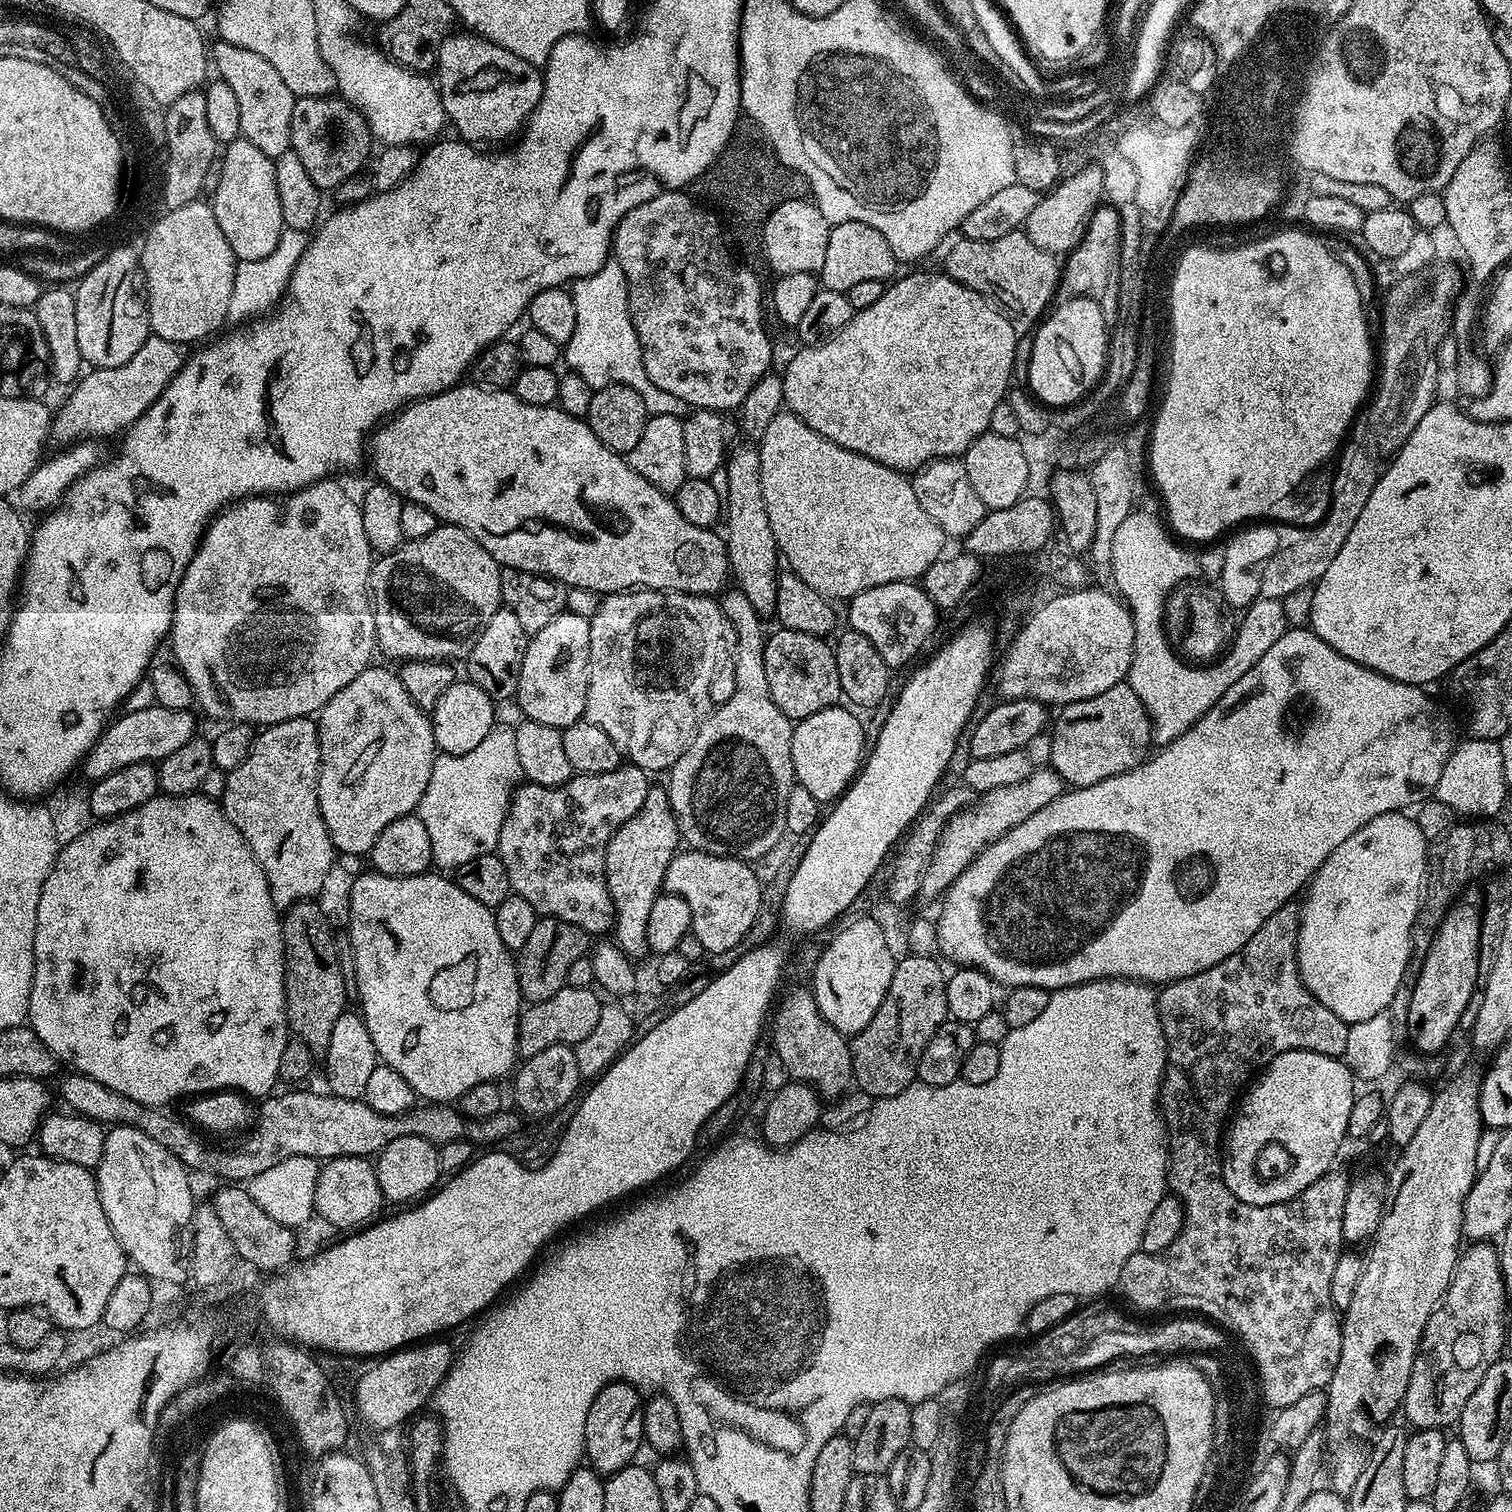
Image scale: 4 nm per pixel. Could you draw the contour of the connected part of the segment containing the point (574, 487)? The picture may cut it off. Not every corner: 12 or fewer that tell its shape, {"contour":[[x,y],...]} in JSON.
{"contour":[[461,382],[375,479],[496,563],[710,596],[728,546],[587,419]]}

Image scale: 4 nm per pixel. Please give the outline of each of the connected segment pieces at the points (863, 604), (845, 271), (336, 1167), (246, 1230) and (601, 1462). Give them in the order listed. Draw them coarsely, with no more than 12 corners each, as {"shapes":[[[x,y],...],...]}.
{"shapes":[[[913,581],[847,601],[851,631],[900,670],[931,638],[939,609]],[[874,226],[828,229],[818,280],[847,294],[891,281],[898,258]],[[371,1159],[321,1167],[315,1215],[359,1230],[385,1204]],[[247,1187],[211,1204],[237,1257],[261,1273],[293,1263],[297,1233],[274,1222]],[[607,1384],[590,1402],[587,1463],[607,1478],[644,1444],[642,1393]]]}

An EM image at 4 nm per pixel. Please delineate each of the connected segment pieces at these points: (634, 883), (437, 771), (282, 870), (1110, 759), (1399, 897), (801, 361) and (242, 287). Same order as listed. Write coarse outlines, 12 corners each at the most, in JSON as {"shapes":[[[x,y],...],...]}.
{"shapes":[[[670,810],[610,838],[604,877],[614,941],[649,955],[650,906],[682,841]],[[515,727],[437,755],[418,815],[432,863],[496,852],[521,783]],[[267,725],[222,807],[277,909],[319,897],[332,847],[320,729]],[[1127,682],[1065,704],[1050,766],[1072,788],[1144,763],[1146,706]],[[1387,812],[1299,905],[1306,990],[1349,1025],[1404,978],[1430,841]],[[912,272],[789,358],[787,411],[895,472],[963,457],[1018,328]],[[285,228],[266,258],[239,261],[228,320],[284,299],[309,237]]]}

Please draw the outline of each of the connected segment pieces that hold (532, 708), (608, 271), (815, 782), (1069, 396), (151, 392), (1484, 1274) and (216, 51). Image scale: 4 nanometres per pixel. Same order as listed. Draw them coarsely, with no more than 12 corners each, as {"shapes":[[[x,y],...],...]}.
{"shapes":[[[589,617],[531,633],[514,697],[561,730],[584,719]],[[615,258],[575,281],[563,363],[593,390],[638,390],[649,416],[688,404],[658,390]],[[833,706],[792,729],[792,770],[821,802],[862,767],[864,725]],[[1086,298],[1036,330],[1027,387],[1045,406],[1083,401],[1110,328]],[[150,334],[130,362],[92,368],[53,415],[71,446],[123,433],[182,370]],[[1472,1242],[1426,1322],[1402,1413],[1455,1425],[1501,1359],[1500,1254]],[[211,45],[238,98],[241,137],[273,158],[292,146],[297,97],[266,58]]]}

